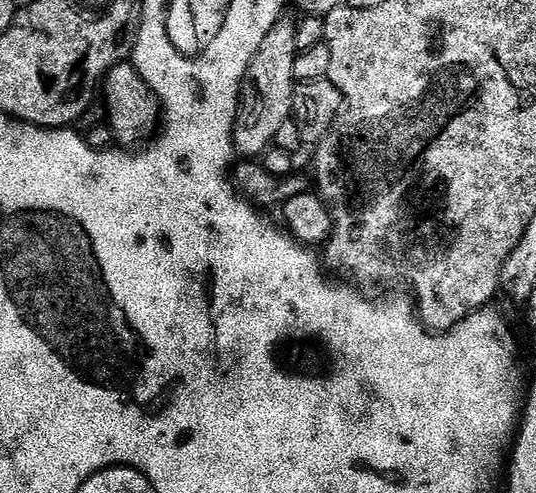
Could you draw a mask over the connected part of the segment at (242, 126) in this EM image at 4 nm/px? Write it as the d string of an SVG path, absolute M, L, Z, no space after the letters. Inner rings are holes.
M281 18L270 30L270 34L262 38L262 44L257 46L258 54L254 54L248 67L240 110L232 129L232 142L236 145L237 153L244 158L263 157L273 147L278 129L292 119L292 103L298 83L294 78L297 21L288 19Z

